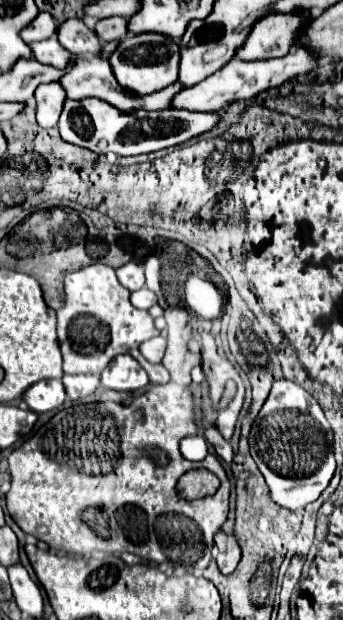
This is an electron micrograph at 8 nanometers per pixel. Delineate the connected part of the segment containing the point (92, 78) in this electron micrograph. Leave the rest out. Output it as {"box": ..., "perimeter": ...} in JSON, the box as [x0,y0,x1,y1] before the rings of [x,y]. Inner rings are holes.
{"box":[62,55,180,113],"perimeter":[[[78,55],[74,57],[74,63],[72,67],[62,75],[62,87],[66,91],[66,97],[68,99],[86,99],[86,97],[98,97],[98,99],[104,99],[106,103],[118,107],[120,111],[128,113],[132,109],[146,109],[146,111],[156,111],[156,109],[164,109],[164,107],[170,107],[170,101],[172,101],[172,95],[180,93],[180,81],[176,83],[170,83],[168,87],[164,87],[164,91],[156,91],[156,95],[130,95],[128,91],[124,91],[118,83],[116,83],[116,77],[112,75],[112,67],[108,63],[108,59],[104,59],[102,55],[92,55],[92,57],[84,57],[84,55]]]}

